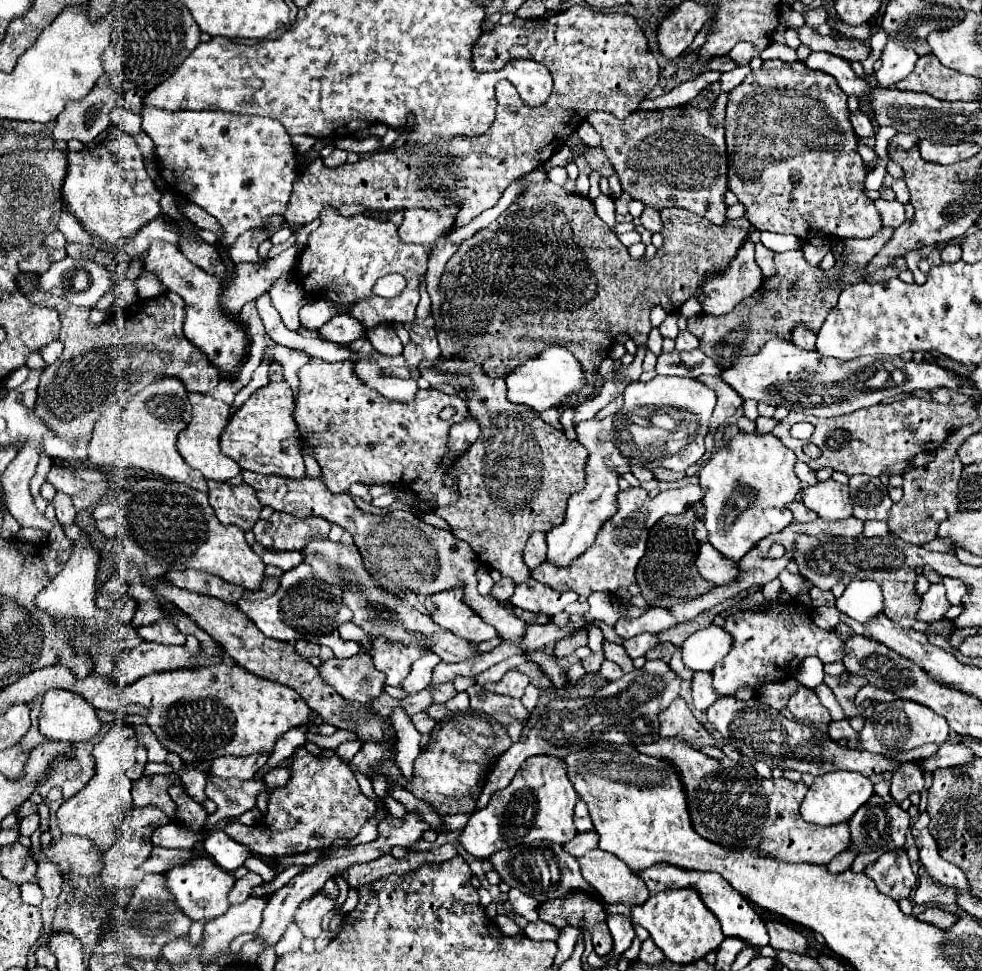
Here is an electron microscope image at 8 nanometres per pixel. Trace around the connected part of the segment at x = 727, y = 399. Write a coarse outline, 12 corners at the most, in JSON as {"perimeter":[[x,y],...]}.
{"perimeter":[[701,375],[701,383],[717,393],[711,431],[737,413],[743,399],[719,377]]}

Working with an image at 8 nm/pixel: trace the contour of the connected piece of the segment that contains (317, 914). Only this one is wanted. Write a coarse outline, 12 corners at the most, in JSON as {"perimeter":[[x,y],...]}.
{"perimeter":[[323,891],[295,913],[303,937],[317,939],[323,917],[333,909]]}

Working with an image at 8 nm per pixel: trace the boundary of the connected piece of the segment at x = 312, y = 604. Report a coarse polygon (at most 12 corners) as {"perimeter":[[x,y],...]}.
{"perimeter":[[301,563],[273,597],[239,601],[257,629],[277,641],[311,641],[349,659],[341,641],[353,613],[341,587]]}

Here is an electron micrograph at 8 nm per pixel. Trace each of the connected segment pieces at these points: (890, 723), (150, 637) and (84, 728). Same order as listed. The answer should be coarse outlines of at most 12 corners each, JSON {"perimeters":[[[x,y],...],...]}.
{"perimeters":[[[915,701],[877,703],[857,749],[893,755],[945,743],[945,717]],[[169,617],[141,627],[139,637],[159,645],[183,645],[185,635]],[[65,689],[43,695],[39,731],[89,741],[101,729],[91,703]]]}

